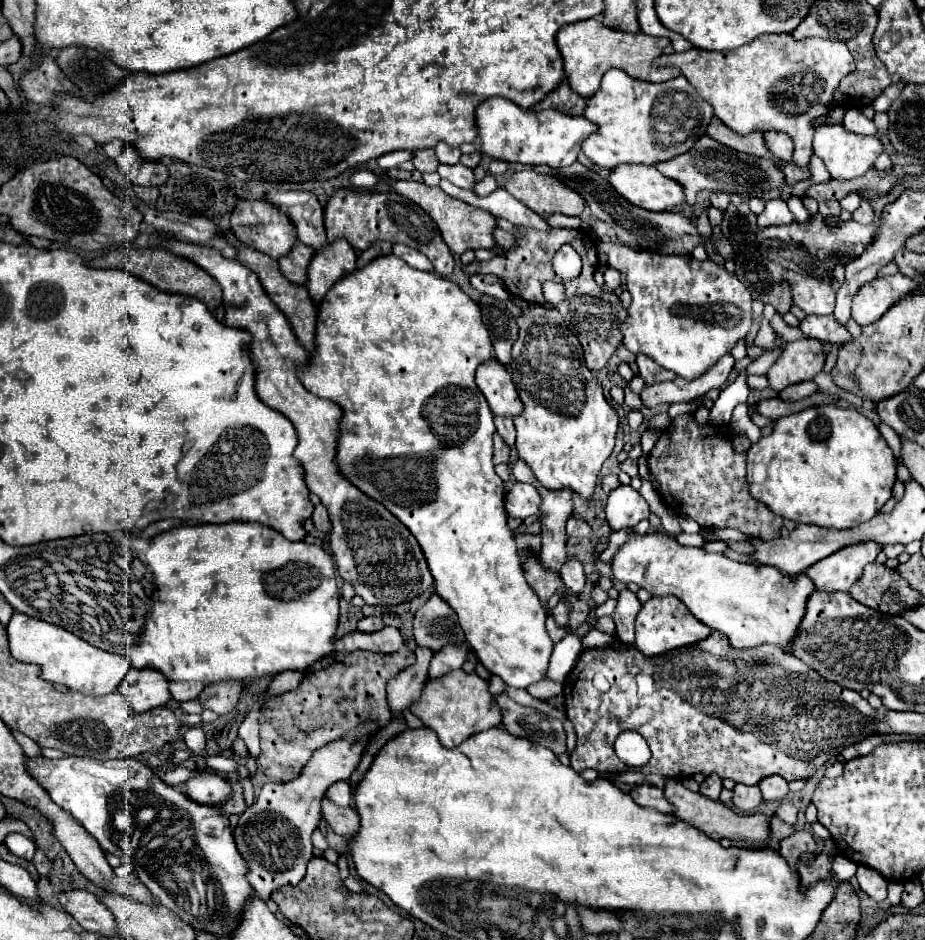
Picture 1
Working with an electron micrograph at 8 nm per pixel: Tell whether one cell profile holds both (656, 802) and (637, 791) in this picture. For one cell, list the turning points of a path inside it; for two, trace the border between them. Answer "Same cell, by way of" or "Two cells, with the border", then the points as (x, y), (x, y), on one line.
Same cell, by way of (646, 798)

